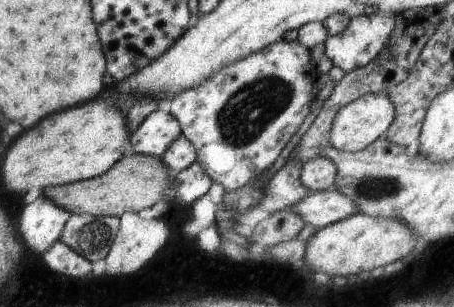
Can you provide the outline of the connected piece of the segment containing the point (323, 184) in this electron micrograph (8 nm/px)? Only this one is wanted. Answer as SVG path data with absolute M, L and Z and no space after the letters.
M316 156L301 165L301 182L310 192L326 190L335 183L337 167L327 157Z

